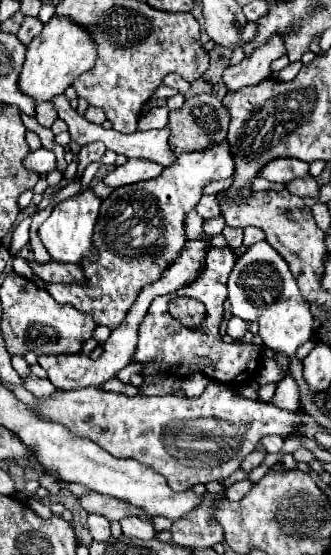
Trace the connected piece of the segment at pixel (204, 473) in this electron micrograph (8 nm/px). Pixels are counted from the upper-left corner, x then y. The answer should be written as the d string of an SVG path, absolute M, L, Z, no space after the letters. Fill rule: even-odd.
M211 380L203 396L199 398L175 398L175 396L163 396L163 398L147 398L147 396L125 396L117 392L105 392L101 388L73 388L73 390L57 390L51 400L37 400L35 406L31 406L33 412L39 412L45 420L55 420L57 424L63 424L73 432L73 436L87 438L95 444L99 444L103 450L107 450L111 456L117 458L135 458L161 476L167 478L167 484L175 492L185 492L193 488L195 484L207 484L211 480L223 482L229 478L243 462L243 458L255 450L261 436L267 434L279 434L281 438L287 438L299 430L297 420L301 418L301 412L287 412L273 404L257 404L255 400L247 400L243 396L233 394L233 388L221 382ZM195 418L215 418L225 420L231 426L217 426L217 432L205 432L193 426L171 426L173 420L195 420Z

